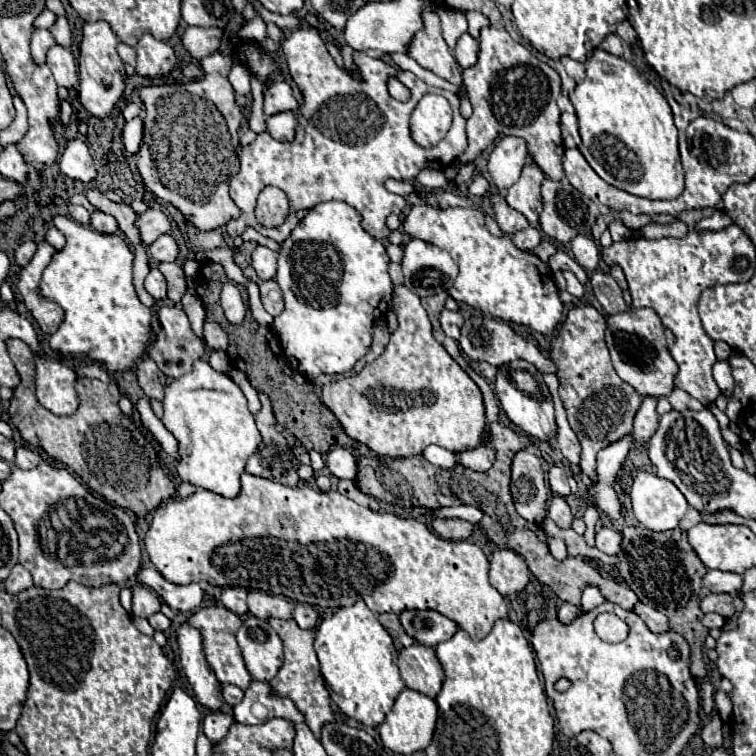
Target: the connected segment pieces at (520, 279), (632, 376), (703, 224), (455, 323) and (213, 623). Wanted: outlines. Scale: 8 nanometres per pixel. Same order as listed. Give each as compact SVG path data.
M417 204L411 206L405 222L403 222L403 230L411 236L411 238L419 238L423 242L435 244L441 250L449 252L451 258L455 260L455 264L459 266L459 276L455 278L453 288L449 288L449 294L457 300L457 302L465 302L471 308L477 308L497 320L509 322L509 324L519 324L519 326L527 326L539 334L551 334L557 324L563 318L563 302L559 298L559 288L553 282L553 274L551 268L541 262L535 254L519 250L509 234L503 236L493 236L489 234L489 230L483 224L483 212L475 210L475 208L435 208L431 204Z
M633 308L623 314L613 314L607 320L605 334L613 366L621 380L631 384L641 396L669 396L673 386L673 378L677 374L677 364L669 354L665 342L665 328L661 318L653 308Z
M715 210L713 216L699 220L693 228L695 228L695 230L721 230L723 226L731 226L731 224L733 224L733 220L731 220L729 214Z
M445 308L445 310L441 312L439 322L441 322L443 332L445 332L449 338L459 340L459 332L461 332L461 326L463 326L463 316L461 316L459 312L451 312L451 310Z
M213 604L213 606L207 606L199 612L195 612L187 622L193 624L203 634L205 656L207 656L209 666L215 670L217 680L223 682L223 684L235 684L241 690L245 690L251 684L251 680L249 680L249 672L245 672L245 662L243 662L243 656L241 656L241 648L237 646L237 640L235 640L235 632L241 626L241 618L227 608L223 608L219 604Z

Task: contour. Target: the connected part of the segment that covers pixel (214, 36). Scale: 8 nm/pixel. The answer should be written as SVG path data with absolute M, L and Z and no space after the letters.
M189 26L183 34L183 48L195 58L201 60L215 50L219 50L219 28L193 28Z

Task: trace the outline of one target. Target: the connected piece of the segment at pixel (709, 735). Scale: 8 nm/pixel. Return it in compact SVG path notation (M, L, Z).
M715 716L703 730L701 730L701 738L705 742L705 746L709 748L719 748L723 744L723 734L721 734L721 718Z

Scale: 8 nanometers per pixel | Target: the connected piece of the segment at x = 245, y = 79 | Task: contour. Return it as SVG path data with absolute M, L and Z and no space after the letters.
M235 64L229 72L229 82L233 84L235 92L241 96L249 96L251 94L251 86L249 86L249 72L245 66Z

